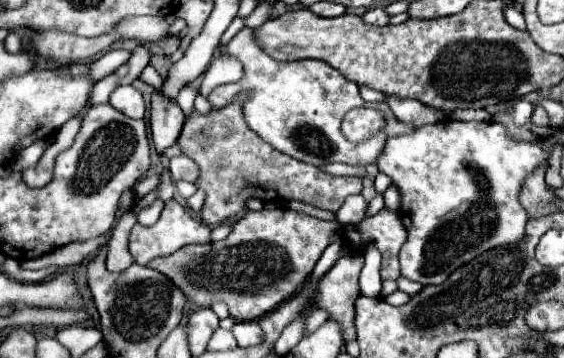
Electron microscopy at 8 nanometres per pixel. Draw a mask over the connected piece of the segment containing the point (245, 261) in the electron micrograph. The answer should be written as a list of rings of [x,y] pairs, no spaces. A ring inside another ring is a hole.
[[[288,208],[246,212],[228,238],[214,244],[182,246],[170,256],[154,258],[148,266],[164,272],[194,306],[210,306],[214,300],[228,304],[236,320],[256,320],[274,310],[304,286],[322,252],[340,240],[340,224],[324,222]]]

